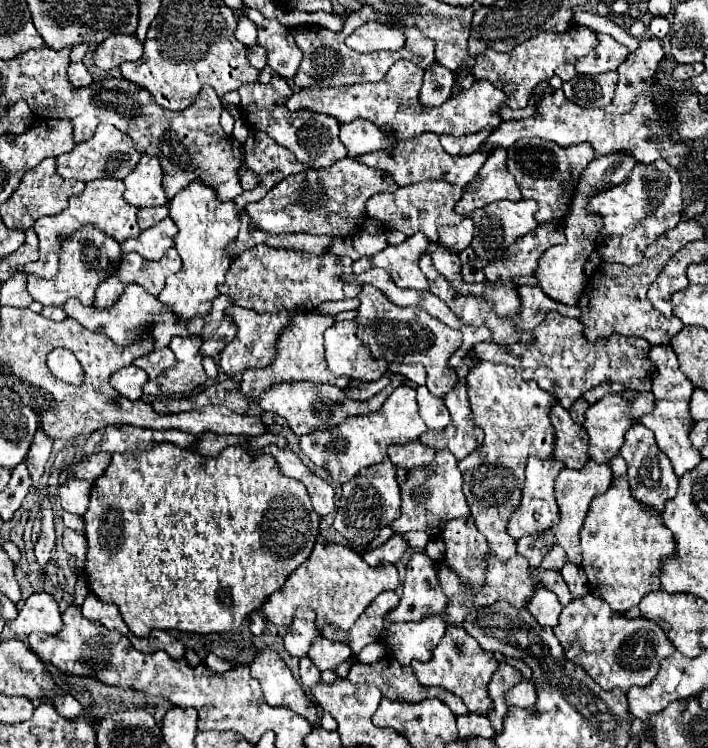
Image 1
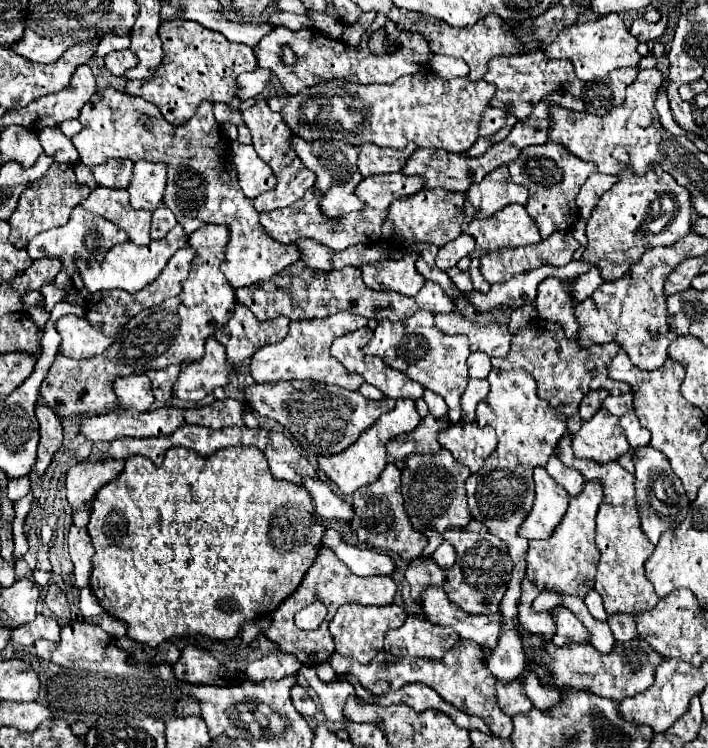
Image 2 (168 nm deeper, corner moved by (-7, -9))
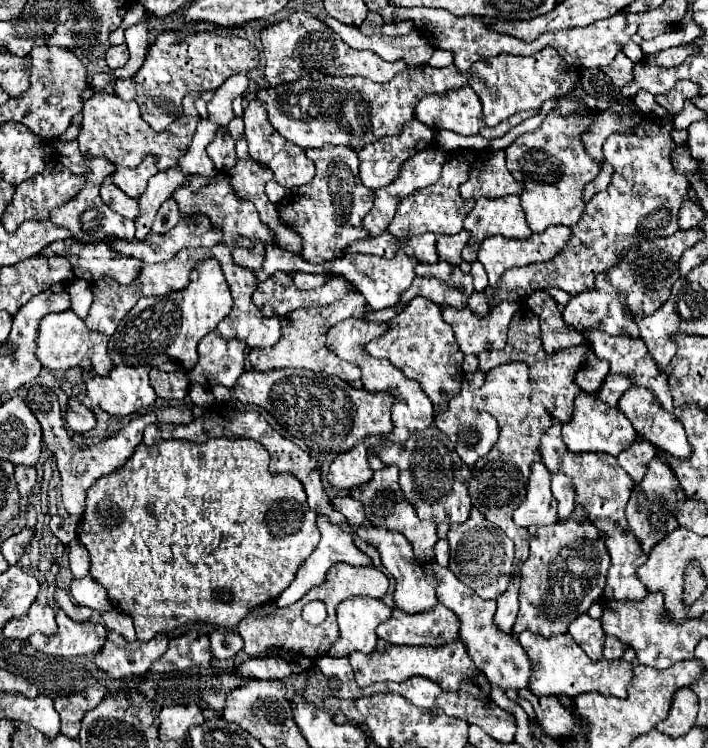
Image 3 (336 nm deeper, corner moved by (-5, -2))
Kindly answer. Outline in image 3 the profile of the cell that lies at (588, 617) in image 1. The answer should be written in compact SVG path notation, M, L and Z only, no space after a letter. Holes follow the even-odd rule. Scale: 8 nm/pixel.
M524 631L518 635L520 645L530 657L530 681L528 689L538 695L570 695L576 697L580 693L596 691L602 695L614 695L614 697L626 697L626 685L634 677L634 663L606 663L606 661L584 661L584 651L580 645L570 639L568 633L554 635L554 637L540 637L530 631Z

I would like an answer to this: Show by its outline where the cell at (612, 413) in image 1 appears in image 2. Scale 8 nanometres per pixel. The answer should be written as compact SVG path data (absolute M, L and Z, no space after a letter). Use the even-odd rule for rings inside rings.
M602 408L572 436L572 450L576 458L606 464L626 454L630 444L622 434L619 418Z

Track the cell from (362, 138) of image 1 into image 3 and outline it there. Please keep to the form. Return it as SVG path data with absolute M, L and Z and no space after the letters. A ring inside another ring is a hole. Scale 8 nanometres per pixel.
M410 119L410 123L406 123L406 127L402 129L400 135L382 137L382 139L376 139L374 143L368 143L364 149L358 151L362 183L372 191L390 185L398 177L398 173L402 169L402 163L406 159L410 159L412 155L416 155L418 151L422 151L424 147L428 147L432 143L432 139L434 139L434 131L430 127L426 127L418 119Z

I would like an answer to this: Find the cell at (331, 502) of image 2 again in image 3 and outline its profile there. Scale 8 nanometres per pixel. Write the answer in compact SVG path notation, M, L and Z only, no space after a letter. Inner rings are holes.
M350 495L336 497L332 501L332 505L334 505L336 511L340 511L348 519L350 525L354 525L354 527L368 527L370 525L368 519L366 519L366 515L364 515L362 503L358 503L354 497L350 497Z

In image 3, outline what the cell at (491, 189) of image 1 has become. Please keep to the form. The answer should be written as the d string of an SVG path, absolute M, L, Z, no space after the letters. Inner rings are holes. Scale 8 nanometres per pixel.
M504 151L484 153L472 167L466 183L460 185L460 195L464 199L480 199L480 197L504 197L522 193L522 183L518 183L510 171L506 169Z

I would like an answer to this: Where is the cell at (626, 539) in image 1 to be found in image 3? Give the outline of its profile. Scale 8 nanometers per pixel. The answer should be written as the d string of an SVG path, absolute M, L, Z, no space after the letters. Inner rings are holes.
M552 419L550 431L542 435L540 439L540 455L542 463L548 467L550 473L564 473L572 477L574 489L576 489L576 505L580 505L586 511L586 517L592 525L596 525L600 531L606 533L606 547L610 551L612 563L608 567L606 575L606 587L604 597L612 597L618 601L632 601L632 599L644 599L648 595L642 581L636 577L636 569L646 563L646 553L640 549L636 537L630 533L624 509L628 503L628 497L634 489L632 479L626 475L626 471L618 465L616 457L606 453L570 453L562 441L560 435L562 423L558 419Z

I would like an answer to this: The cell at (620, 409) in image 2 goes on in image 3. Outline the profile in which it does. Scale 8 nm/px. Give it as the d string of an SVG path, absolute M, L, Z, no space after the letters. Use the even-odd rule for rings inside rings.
M631 386L620 399L618 407L622 409L622 413L630 419L630 423L634 425L634 429L638 433L642 433L650 443L654 443L656 447L660 447L662 451L678 457L678 459L690 459L690 443L686 439L686 431L682 427L682 423L678 423L678 419L660 407L658 399L654 399L654 395L650 391L646 391L646 387L641 386Z

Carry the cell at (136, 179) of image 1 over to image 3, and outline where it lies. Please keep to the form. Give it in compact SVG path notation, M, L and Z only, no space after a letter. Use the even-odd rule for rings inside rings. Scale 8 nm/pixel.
M146 157L136 169L126 169L126 167L118 167L112 175L116 187L120 191L124 191L128 197L140 197L146 191L146 183L152 175L158 173L156 167L156 159L154 157Z

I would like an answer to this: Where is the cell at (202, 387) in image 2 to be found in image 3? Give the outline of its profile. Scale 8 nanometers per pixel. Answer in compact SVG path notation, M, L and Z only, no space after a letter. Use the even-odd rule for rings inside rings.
M218 331L208 333L198 343L198 363L188 373L190 383L200 383L204 387L226 385L234 387L236 379L244 373L246 345L238 339L224 339Z

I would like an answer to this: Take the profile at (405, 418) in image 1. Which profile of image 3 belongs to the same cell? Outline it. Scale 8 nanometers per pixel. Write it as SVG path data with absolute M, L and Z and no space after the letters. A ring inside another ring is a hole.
M358 445L354 449L338 455L332 461L326 479L332 487L336 487L340 491L348 491L356 485L368 483L372 479L372 469L368 465L368 447Z

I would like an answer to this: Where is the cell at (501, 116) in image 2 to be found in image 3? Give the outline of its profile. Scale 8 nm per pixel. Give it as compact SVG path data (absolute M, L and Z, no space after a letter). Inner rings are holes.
M470 87L422 97L414 115L430 129L448 129L458 135L476 135L484 127L480 99Z

